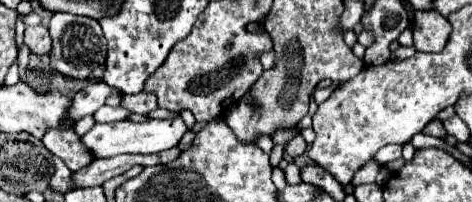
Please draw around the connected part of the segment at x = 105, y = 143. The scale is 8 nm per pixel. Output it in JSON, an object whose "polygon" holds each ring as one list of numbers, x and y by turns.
{"polygon":[[182,118,146,120,140,124,122,120,122,122,112,122,112,124,94,124,92,130,80,138,80,142,88,148,88,152,94,158,110,158,110,156,118,156,118,154,154,154,154,152,162,152,162,150,176,146,186,130,188,128]]}

